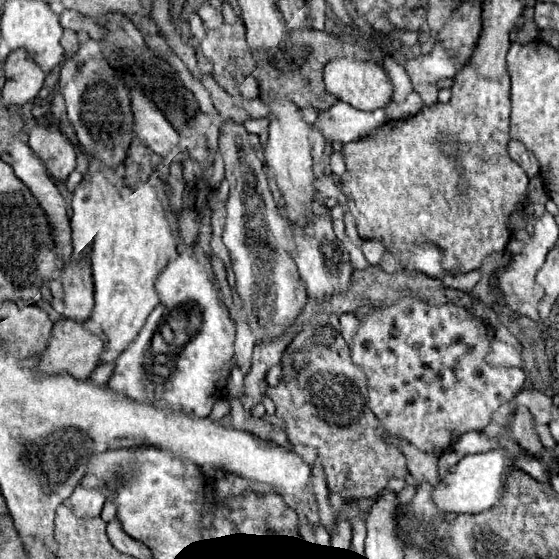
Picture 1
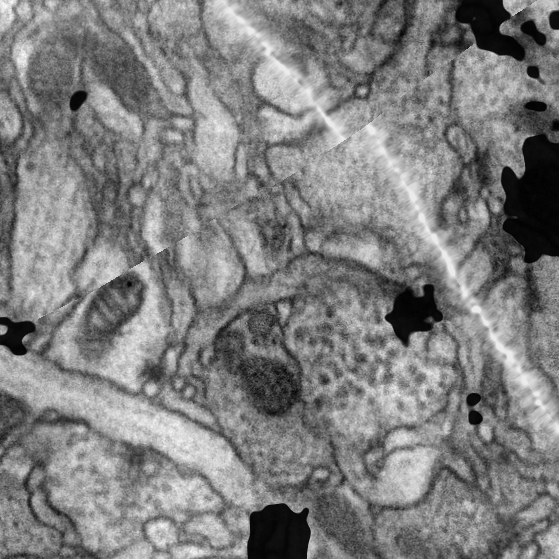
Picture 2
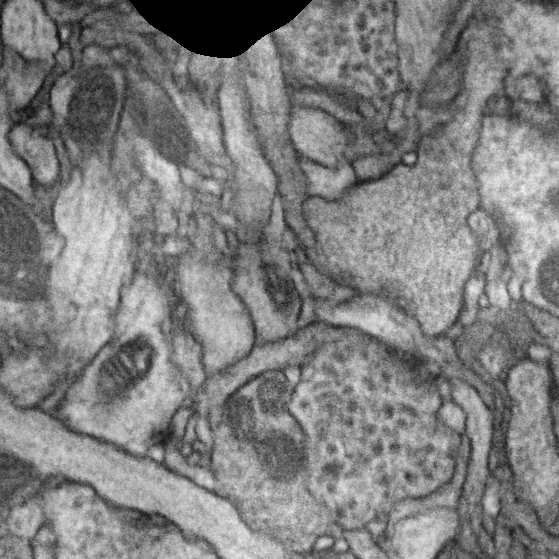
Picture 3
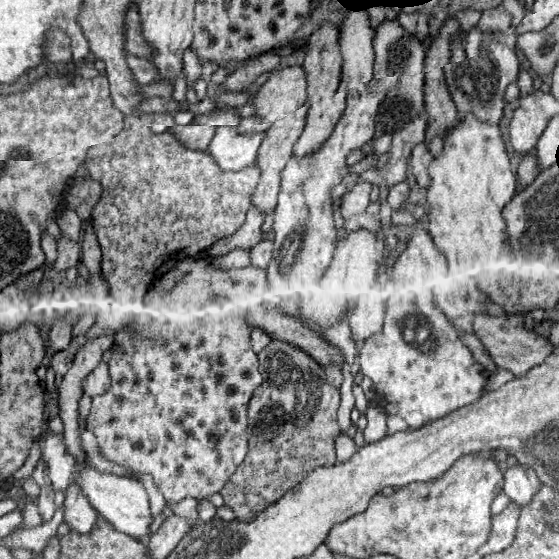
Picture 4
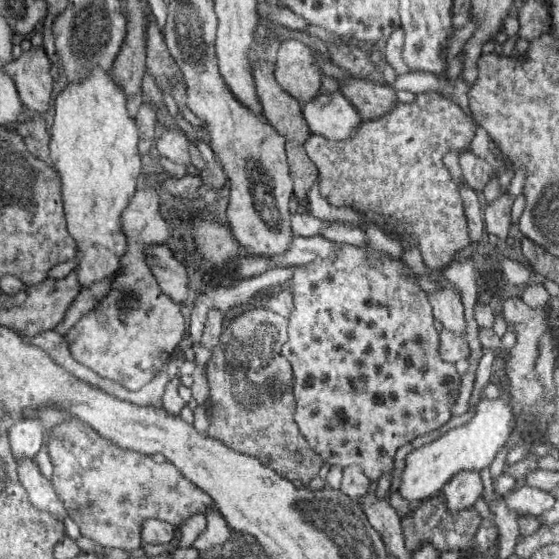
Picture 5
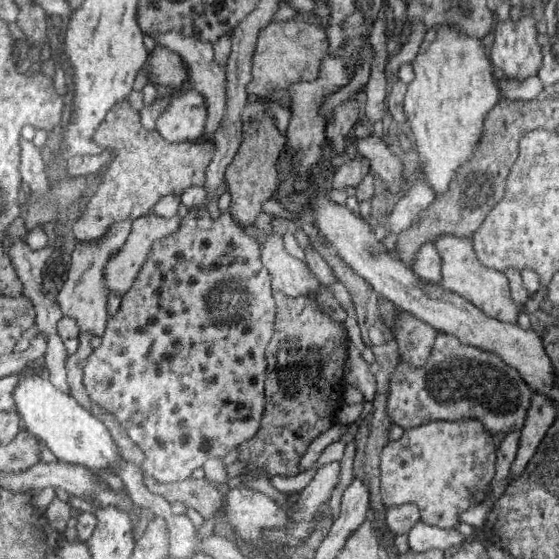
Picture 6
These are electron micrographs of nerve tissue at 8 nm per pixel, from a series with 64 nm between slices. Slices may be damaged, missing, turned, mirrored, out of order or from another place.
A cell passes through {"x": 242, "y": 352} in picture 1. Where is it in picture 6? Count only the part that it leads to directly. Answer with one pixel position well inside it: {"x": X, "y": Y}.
{"x": 418, "y": 197}

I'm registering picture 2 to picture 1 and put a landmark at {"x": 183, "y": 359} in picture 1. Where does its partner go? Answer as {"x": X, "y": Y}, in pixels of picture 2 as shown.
{"x": 117, "y": 335}

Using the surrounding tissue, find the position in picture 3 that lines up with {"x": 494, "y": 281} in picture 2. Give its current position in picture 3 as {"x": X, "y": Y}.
{"x": 513, "y": 367}

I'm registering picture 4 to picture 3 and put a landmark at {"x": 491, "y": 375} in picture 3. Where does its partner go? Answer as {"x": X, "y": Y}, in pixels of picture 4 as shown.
{"x": 59, "y": 343}

